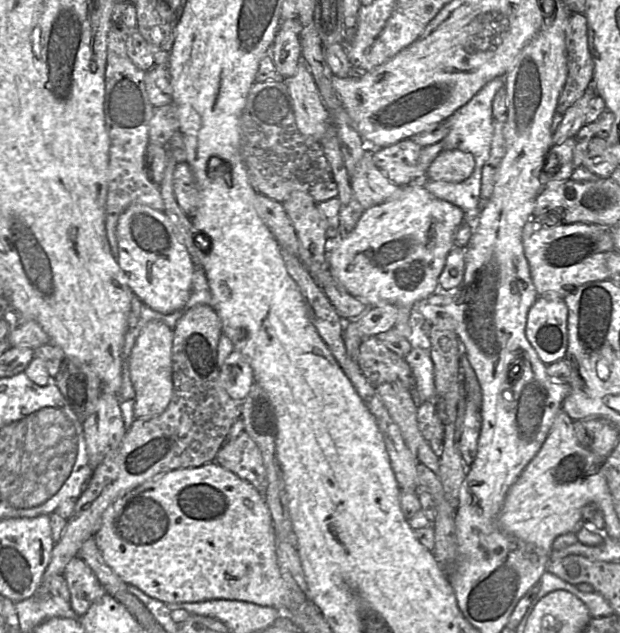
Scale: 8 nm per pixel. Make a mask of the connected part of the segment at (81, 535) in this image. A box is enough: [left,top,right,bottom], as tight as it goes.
[39,305,244,596]

